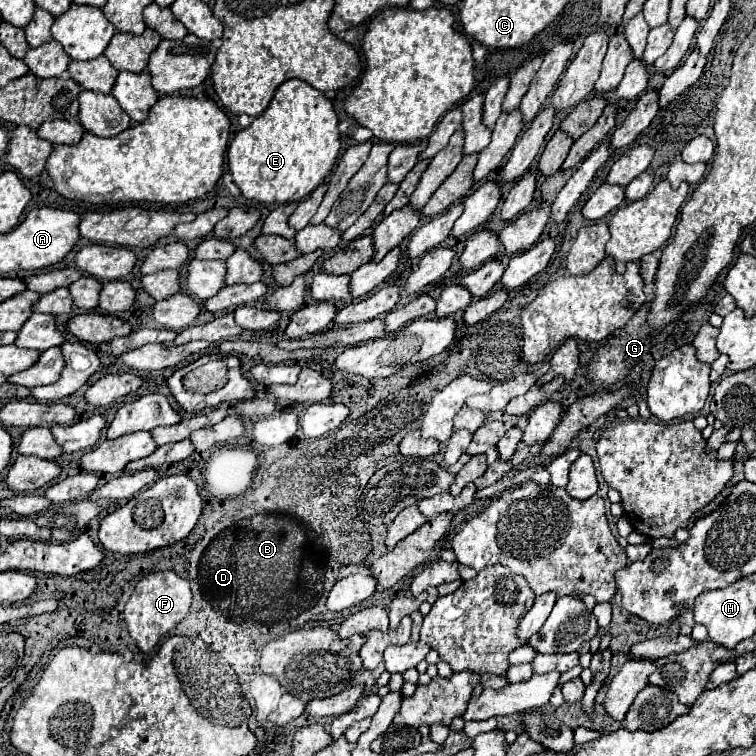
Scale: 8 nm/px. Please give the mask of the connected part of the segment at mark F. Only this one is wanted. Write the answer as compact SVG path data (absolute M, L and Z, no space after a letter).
M172 570L170 572L152 572L152 574L144 576L136 584L136 588L126 604L126 610L124 610L124 620L128 624L128 632L136 640L138 648L146 654L152 652L154 646L158 644L158 640L188 614L190 602L192 602L190 584L188 584L188 580L180 578L176 572L172 572Z

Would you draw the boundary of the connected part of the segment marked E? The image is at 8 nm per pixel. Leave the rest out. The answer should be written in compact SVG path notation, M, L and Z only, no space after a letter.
M292 78L280 84L268 108L228 144L228 170L244 198L264 204L304 200L334 168L340 152L338 116L332 102L310 84Z

